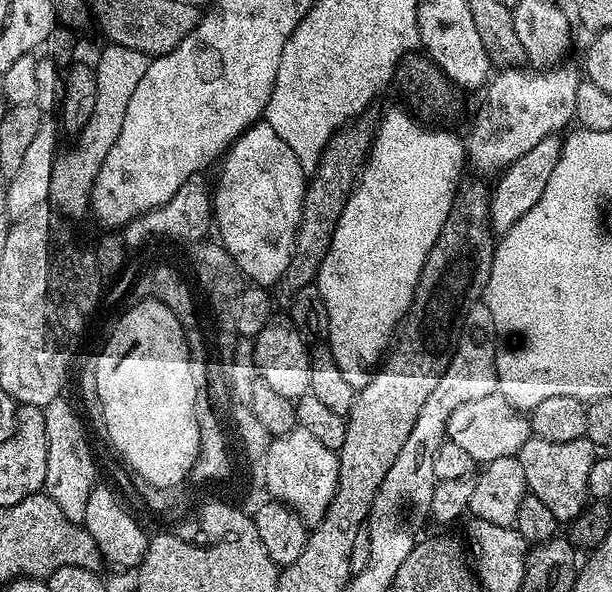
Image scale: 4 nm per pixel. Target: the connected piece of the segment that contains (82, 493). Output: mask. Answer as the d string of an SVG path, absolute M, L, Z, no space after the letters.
M59 397L46 405L42 416L48 441L48 469L46 470L46 486L44 493L60 505L64 517L68 521L80 523L84 521L84 512L88 509L88 493L96 485L94 479L98 475L98 467L94 464L94 455L90 452L90 443L86 440L86 427L80 416L74 412L72 404L66 397Z

